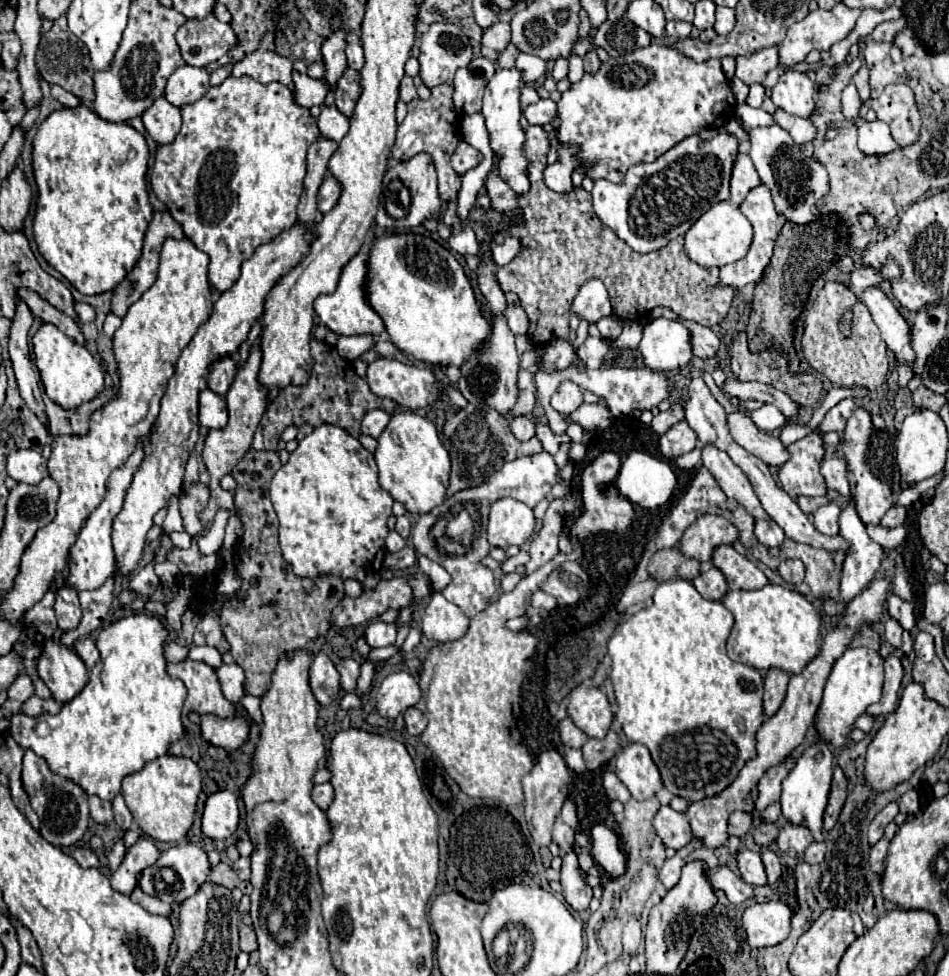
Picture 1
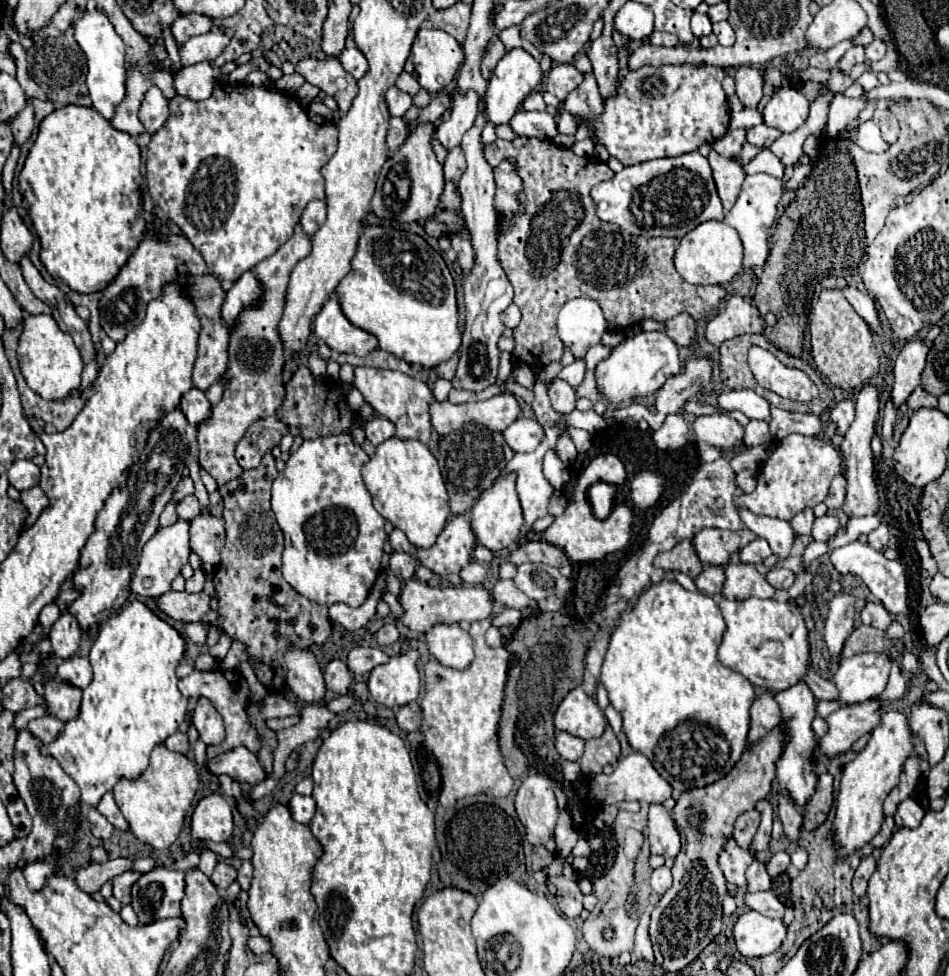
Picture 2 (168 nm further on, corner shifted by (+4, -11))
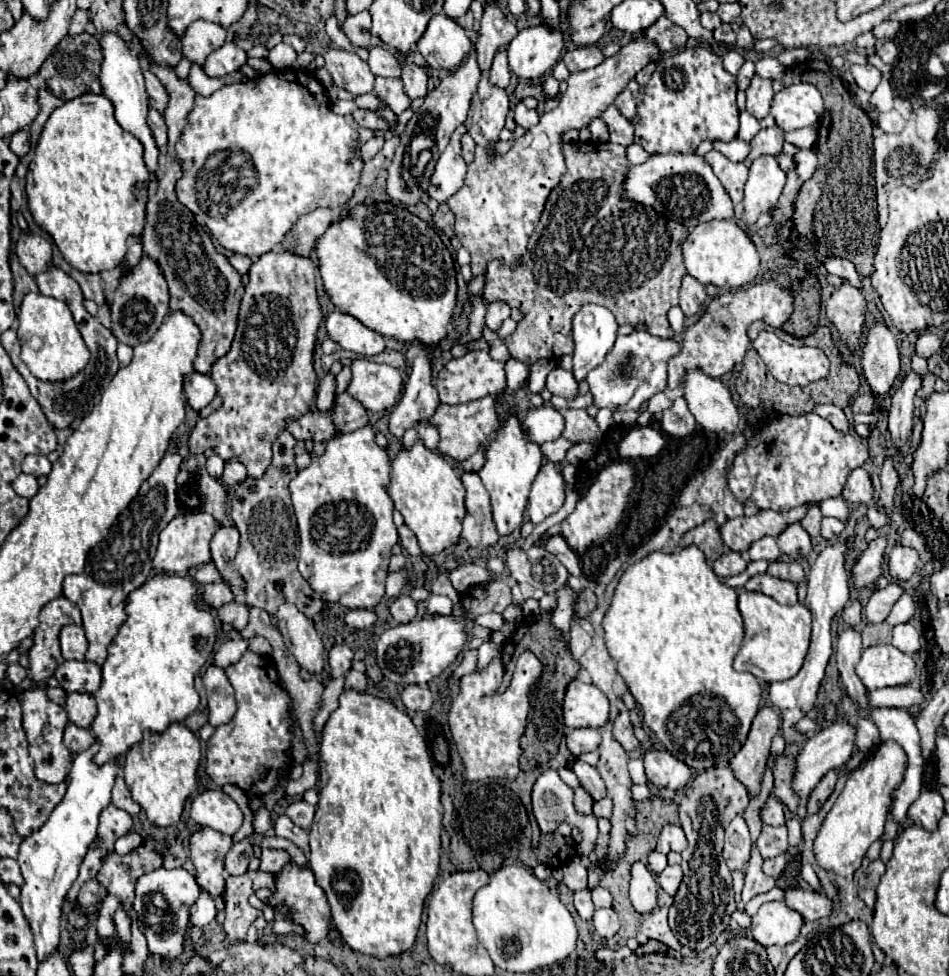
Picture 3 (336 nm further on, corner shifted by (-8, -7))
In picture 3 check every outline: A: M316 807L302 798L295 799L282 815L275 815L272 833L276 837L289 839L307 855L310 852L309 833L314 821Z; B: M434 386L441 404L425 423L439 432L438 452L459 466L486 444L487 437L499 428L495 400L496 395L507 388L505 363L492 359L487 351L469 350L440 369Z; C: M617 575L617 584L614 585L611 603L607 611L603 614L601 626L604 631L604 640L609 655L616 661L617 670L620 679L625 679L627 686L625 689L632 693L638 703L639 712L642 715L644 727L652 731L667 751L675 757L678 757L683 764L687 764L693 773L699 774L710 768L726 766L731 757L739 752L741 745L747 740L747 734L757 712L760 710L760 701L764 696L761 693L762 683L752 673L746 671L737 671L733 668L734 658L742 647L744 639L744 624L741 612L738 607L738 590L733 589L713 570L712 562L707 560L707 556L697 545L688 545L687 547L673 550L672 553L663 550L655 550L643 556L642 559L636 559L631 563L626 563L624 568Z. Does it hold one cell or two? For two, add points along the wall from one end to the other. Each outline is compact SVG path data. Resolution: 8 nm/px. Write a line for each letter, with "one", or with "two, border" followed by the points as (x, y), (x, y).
A: two, border (283, 814), (295, 823), (307, 830)
B: two, border (495, 396), (485, 395), (458, 404), (441, 404)
C: one

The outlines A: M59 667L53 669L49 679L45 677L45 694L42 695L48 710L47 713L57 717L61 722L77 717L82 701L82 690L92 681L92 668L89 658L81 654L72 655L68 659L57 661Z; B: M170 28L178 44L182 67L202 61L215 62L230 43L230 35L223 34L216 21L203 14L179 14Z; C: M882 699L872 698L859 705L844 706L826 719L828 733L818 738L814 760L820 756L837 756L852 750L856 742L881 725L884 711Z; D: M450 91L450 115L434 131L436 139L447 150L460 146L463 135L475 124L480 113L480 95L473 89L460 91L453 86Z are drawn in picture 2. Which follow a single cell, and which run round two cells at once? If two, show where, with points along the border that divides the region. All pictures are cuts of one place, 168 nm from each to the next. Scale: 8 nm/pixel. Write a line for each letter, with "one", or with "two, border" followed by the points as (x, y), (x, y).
A: two, border (52, 673), (67, 681), (82, 689)
B: two, border (216, 26), (207, 32), (191, 36), (185, 42), (178, 44)
C: one
D: one

